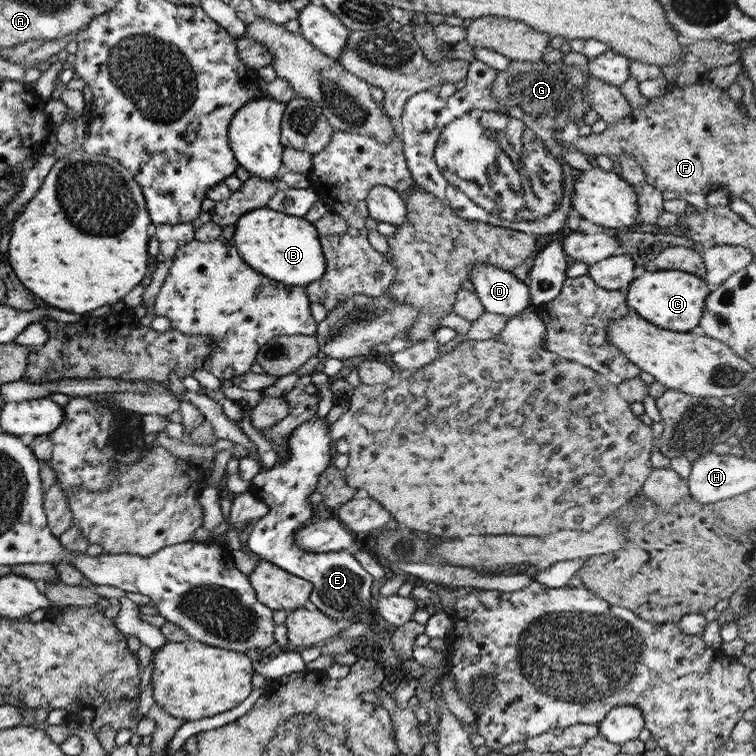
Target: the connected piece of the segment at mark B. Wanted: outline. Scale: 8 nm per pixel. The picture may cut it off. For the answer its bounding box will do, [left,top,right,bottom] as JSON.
[232,208,325,286]

